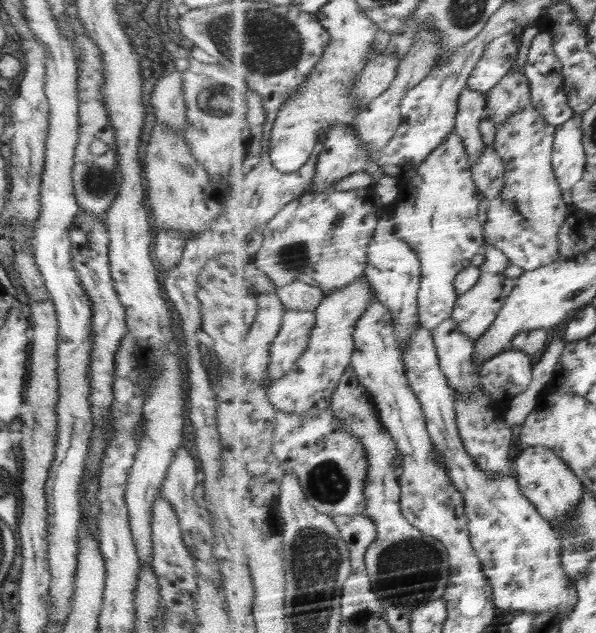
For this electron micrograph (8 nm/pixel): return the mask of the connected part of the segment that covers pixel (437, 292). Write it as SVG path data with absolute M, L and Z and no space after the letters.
M454 132L445 139L422 164L409 173L411 182L415 185L413 192L401 194L399 206L396 209L395 231L403 241L409 241L415 248L422 263L422 287L419 293L420 323L426 328L435 330L444 321L453 316L459 295L457 295L457 277L471 265L473 257L481 253L486 243L486 227L489 221L489 211L492 201L481 191L472 172L472 161L463 137Z

